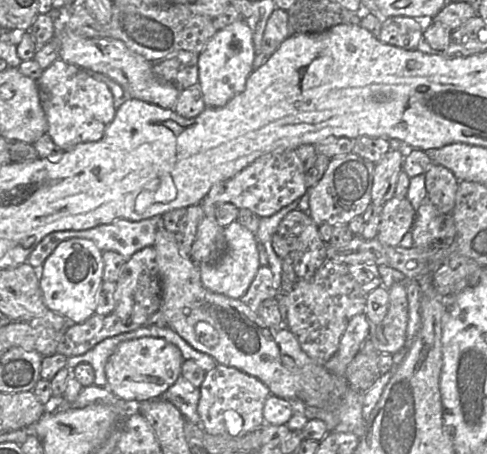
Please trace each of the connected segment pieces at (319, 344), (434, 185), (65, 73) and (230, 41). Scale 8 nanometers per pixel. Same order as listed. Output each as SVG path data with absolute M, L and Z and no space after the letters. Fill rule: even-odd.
M327 259L324 264L315 272L314 276L309 280L302 280L298 279L295 283L293 289L286 294L286 307L287 307L287 320L286 320L286 328L290 330L296 337L297 340L302 348L302 350L316 363L325 366L326 363L333 357L333 355L337 352L339 348L339 344L341 341L342 336L345 333L345 330L350 322L350 320L358 314L365 314L366 308L366 295L363 290L361 289L358 282L352 277L349 272L348 264L345 263L337 263L330 259Z
M432 163L425 173L427 195L440 214L451 214L459 181L448 168Z
M60 58L44 69L36 82L47 119L47 132L60 150L71 149L82 142L96 142L103 137L117 110L113 94L106 83Z
M240 19L218 30L198 56L198 84L207 107L223 107L244 91L248 76L253 71L254 50L252 31Z

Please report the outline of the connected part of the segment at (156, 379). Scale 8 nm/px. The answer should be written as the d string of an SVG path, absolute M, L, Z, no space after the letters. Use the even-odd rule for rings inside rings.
M142 337L121 342L105 365L107 387L127 403L160 398L181 376L183 361L179 348L162 338Z

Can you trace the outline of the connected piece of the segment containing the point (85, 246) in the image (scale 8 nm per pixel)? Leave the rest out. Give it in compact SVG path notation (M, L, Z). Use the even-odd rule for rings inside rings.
M70 238L62 241L39 269L40 289L48 309L64 316L70 324L82 323L95 314L96 294L103 282L104 263L102 253L89 239Z

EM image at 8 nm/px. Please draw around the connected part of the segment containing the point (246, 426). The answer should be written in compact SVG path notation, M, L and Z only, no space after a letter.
M216 364L213 369L205 373L199 389L197 412L205 433L240 438L263 425L263 407L271 392L256 377L237 368Z

